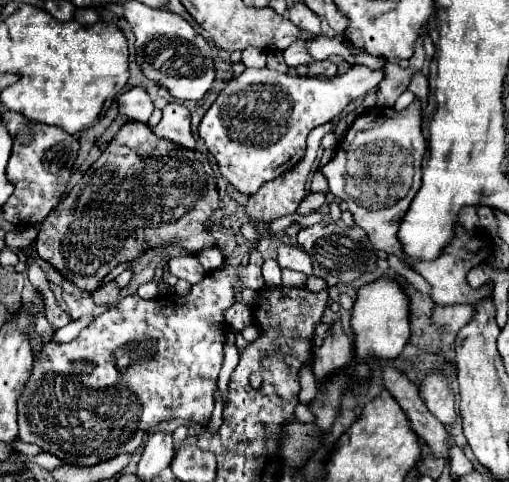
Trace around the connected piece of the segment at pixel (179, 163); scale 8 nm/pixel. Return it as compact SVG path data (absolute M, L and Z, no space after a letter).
M128 121L108 143L98 161L86 169L66 199L44 219L36 239L36 251L74 285L94 291L116 265L134 261L148 249L174 243L196 255L200 249L216 247L216 239L206 231L206 221L220 205L216 169L210 165L206 153L184 149L182 145L156 137L148 123Z

